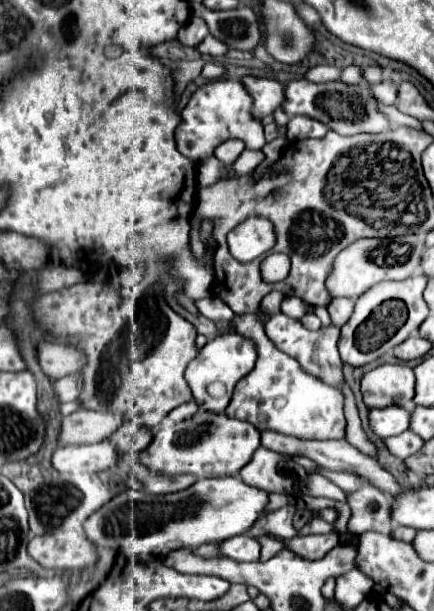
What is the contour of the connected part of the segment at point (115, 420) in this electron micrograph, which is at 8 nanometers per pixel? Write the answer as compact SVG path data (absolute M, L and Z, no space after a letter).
M77 410L61 420L61 430L57 436L59 446L67 444L93 444L107 438L123 424L123 418L111 412Z

